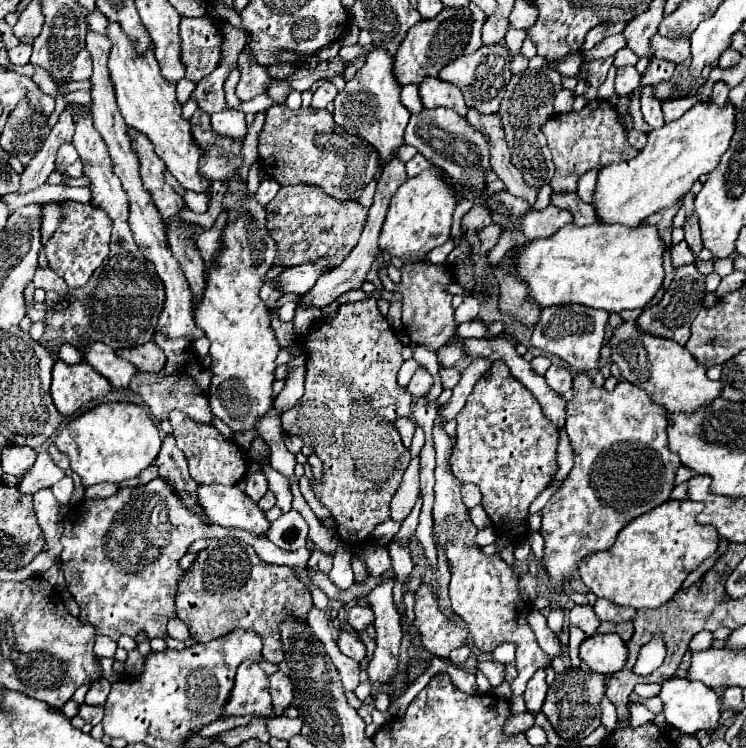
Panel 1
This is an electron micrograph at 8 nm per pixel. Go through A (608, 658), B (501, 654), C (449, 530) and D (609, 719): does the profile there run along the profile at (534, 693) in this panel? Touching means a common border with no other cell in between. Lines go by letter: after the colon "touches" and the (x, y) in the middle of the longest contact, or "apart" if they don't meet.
A: apart
B: apart
C: touches (530, 677)
D: apart

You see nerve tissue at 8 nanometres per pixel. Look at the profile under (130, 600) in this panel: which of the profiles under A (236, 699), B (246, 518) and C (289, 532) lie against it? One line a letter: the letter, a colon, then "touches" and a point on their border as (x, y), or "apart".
A: apart
B: touches (234, 528)
C: touches (280, 547)

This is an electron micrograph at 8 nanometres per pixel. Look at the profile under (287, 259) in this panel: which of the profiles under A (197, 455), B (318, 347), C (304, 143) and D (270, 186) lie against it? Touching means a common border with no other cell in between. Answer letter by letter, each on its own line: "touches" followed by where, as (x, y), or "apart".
A: apart
B: apart
C: touches (321, 189)
D: touches (273, 197)

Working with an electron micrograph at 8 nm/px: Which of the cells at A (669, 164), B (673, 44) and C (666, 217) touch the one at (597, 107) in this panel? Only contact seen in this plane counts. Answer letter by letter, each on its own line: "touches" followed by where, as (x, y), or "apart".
A: touches (620, 161)
B: apart
C: apart

